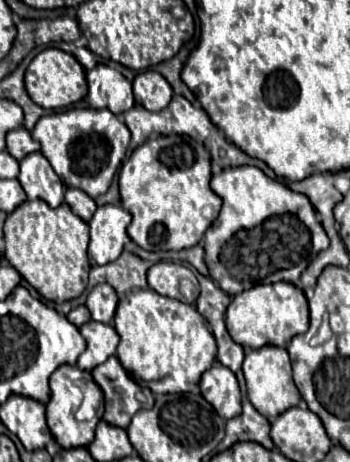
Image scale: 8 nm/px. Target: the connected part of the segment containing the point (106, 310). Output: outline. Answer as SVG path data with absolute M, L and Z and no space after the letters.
M97 284L89 296L87 296L87 302L85 306L89 308L91 312L91 318L97 320L97 322L103 322L103 324L109 324L115 316L115 310L117 310L117 292L113 286L107 286L107 284Z

